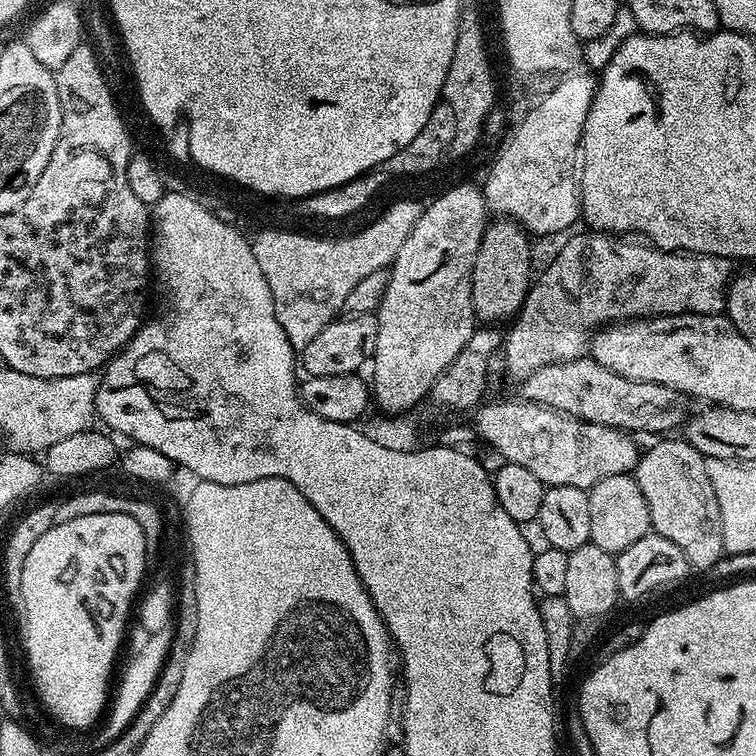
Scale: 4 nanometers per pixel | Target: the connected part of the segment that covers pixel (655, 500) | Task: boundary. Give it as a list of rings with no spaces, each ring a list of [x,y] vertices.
[[[660,438],[656,445],[639,457],[634,469],[634,478],[642,490],[642,498],[646,498],[646,506],[650,510],[651,531],[662,538],[670,538],[682,554],[686,554],[689,565],[693,569],[711,570],[725,555],[724,535],[722,534],[722,518],[718,510],[718,498],[714,494],[714,486],[710,486],[710,478],[706,474],[705,457],[701,456],[694,446],[690,446],[683,438]]]

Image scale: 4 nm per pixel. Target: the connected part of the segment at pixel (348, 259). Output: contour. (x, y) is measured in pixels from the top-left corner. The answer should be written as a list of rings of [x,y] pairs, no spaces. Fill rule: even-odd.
[[[400,200],[392,204],[369,228],[356,232],[353,236],[344,236],[341,240],[323,240],[320,236],[303,236],[300,232],[276,232],[277,230],[260,230],[251,241],[254,258],[258,258],[258,266],[262,266],[262,274],[266,274],[266,282],[270,286],[270,294],[274,298],[274,314],[286,330],[286,338],[294,350],[303,350],[310,346],[311,340],[322,334],[324,327],[341,315],[346,297],[350,290],[366,278],[366,274],[374,274],[374,270],[382,270],[391,265],[393,258],[402,250],[402,242],[414,230],[414,222],[418,222],[422,204],[416,200]]]

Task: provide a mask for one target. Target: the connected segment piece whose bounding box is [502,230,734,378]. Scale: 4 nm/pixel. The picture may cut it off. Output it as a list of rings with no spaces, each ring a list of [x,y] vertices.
[[[584,230],[581,236],[571,236],[561,246],[560,253],[549,262],[548,269],[535,277],[524,304],[511,321],[512,329],[503,337],[504,364],[515,378],[523,378],[534,369],[559,360],[575,360],[577,356],[585,355],[590,334],[605,324],[639,320],[645,316],[677,316],[687,312],[715,316],[725,311],[728,285],[734,276],[733,261],[725,257],[663,252],[632,238],[613,238],[595,230]]]

